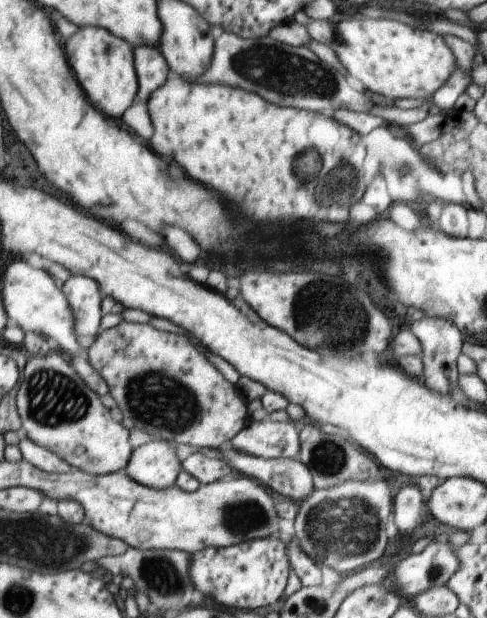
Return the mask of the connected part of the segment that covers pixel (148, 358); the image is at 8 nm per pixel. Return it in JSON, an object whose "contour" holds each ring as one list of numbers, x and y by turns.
{"contour":[[124,321,104,330,85,351,90,365,106,377,124,419,130,419,133,427,155,439,184,443,204,451,232,441,247,426,246,405,236,387,184,335]]}

